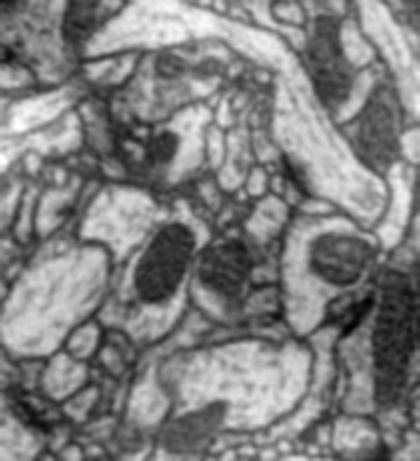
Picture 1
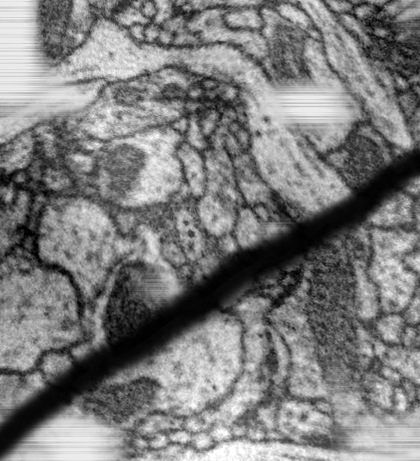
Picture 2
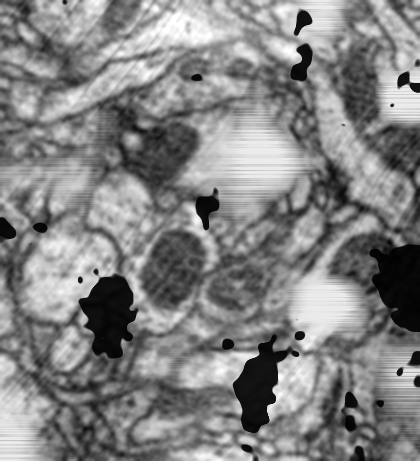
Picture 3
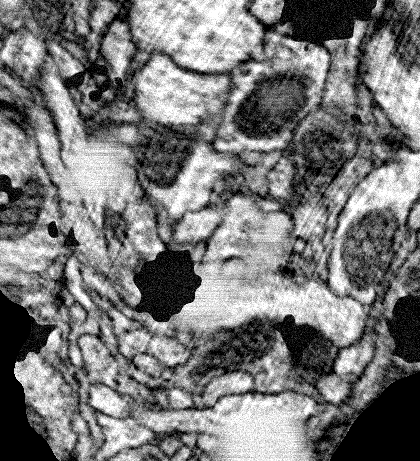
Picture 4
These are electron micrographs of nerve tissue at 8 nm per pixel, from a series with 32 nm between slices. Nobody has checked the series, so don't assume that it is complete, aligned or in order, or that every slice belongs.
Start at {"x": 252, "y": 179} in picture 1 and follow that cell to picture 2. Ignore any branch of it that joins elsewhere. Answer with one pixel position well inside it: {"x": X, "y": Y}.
{"x": 251, "y": 235}

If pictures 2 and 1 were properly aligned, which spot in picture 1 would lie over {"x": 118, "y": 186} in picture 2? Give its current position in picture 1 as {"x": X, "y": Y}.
{"x": 159, "y": 173}

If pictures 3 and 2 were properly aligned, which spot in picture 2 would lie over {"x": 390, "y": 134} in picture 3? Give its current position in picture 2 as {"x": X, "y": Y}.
{"x": 347, "y": 156}

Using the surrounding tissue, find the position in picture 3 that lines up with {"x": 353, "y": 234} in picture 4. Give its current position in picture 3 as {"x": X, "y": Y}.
{"x": 340, "y": 261}

